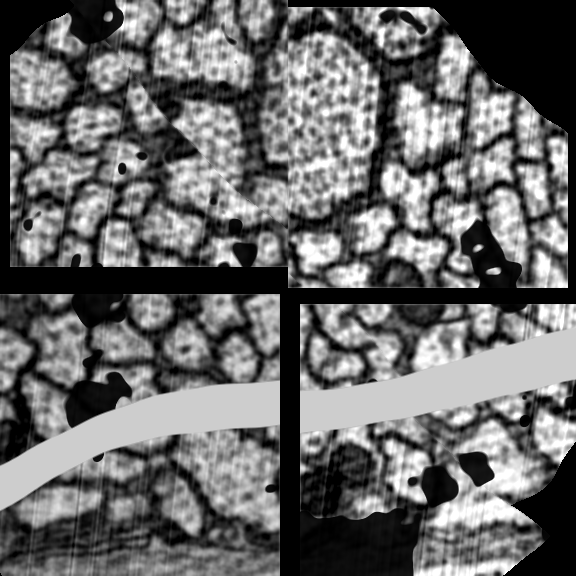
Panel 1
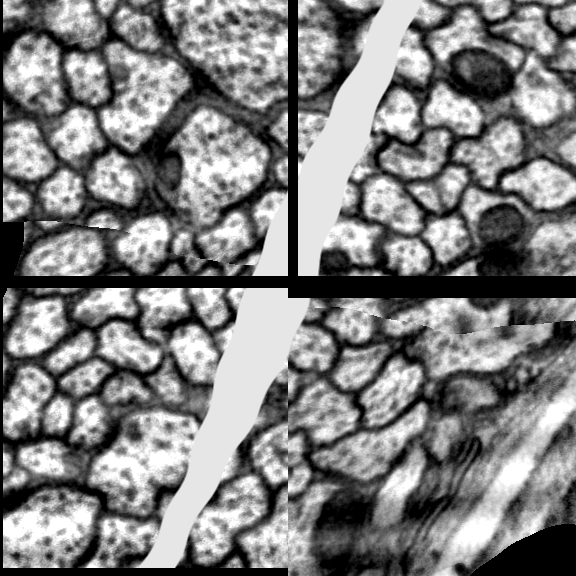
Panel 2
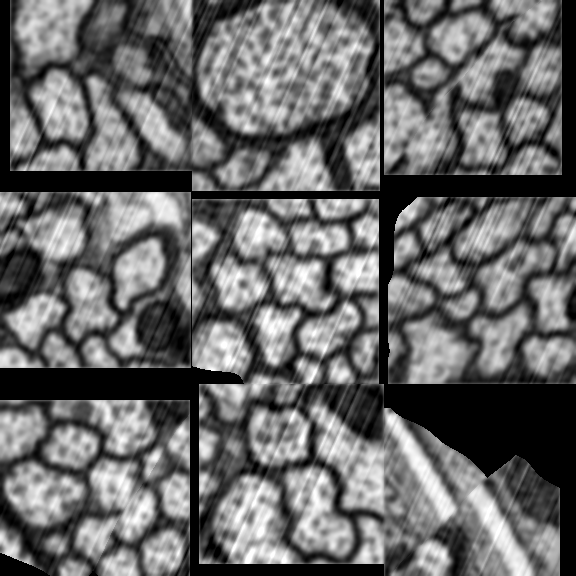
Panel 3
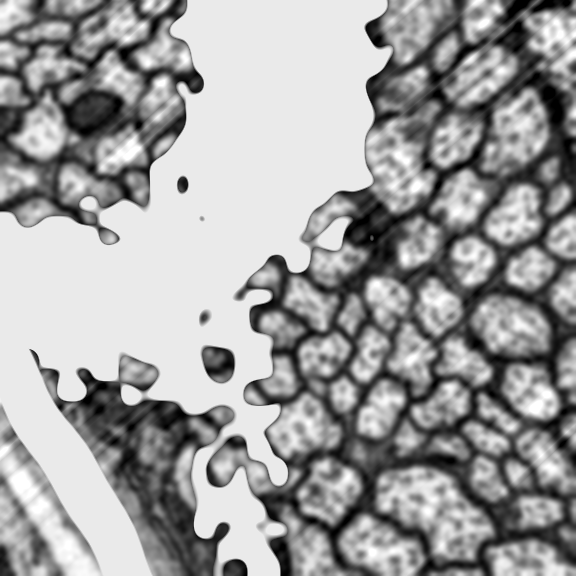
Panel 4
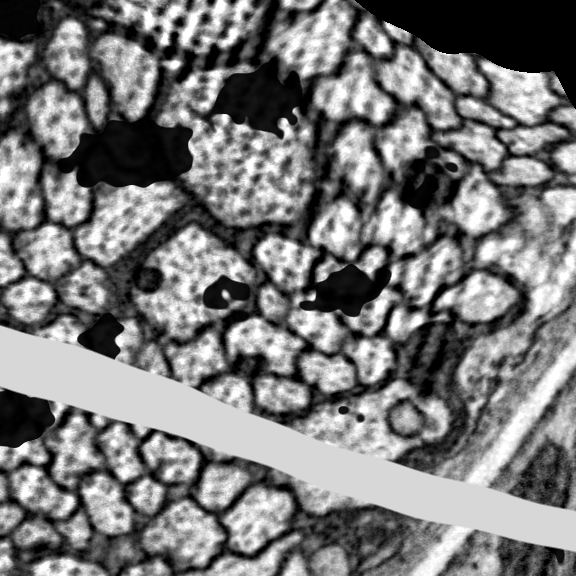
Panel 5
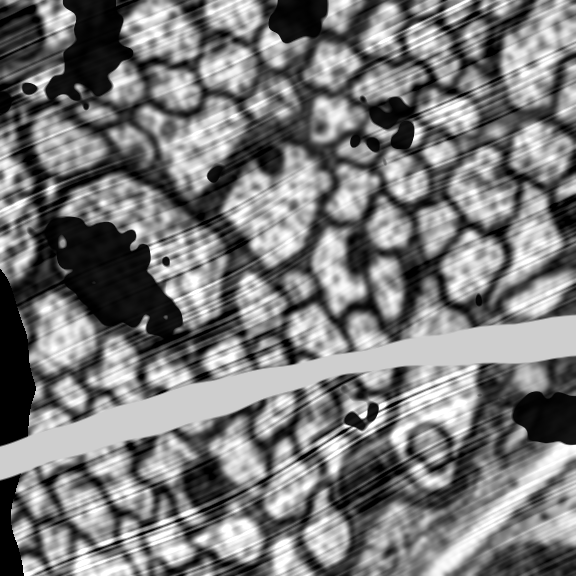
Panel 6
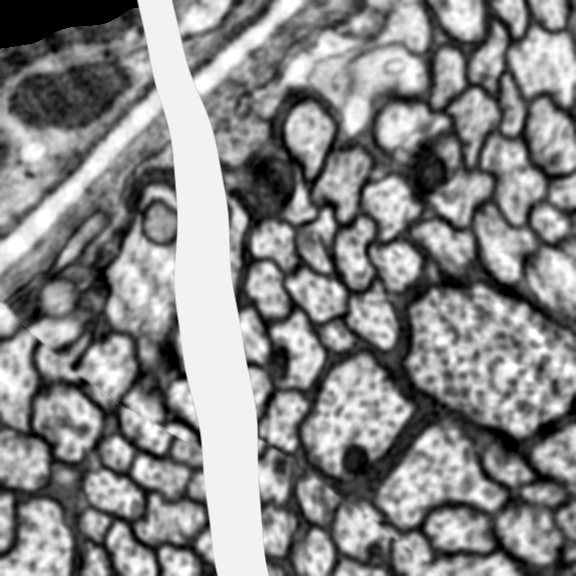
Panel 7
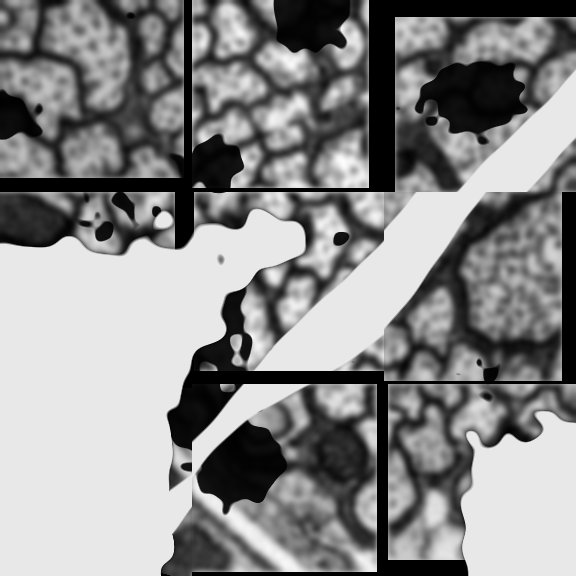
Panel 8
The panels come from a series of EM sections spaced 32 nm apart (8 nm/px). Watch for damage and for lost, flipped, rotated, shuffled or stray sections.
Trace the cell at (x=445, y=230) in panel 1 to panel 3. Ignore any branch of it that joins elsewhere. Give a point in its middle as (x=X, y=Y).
(x=502, y=279)

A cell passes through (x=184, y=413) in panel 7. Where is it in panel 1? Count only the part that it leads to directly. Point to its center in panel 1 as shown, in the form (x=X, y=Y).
(x=149, y=305)

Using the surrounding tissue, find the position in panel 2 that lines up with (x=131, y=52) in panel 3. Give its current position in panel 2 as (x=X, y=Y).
(x=457, y=429)

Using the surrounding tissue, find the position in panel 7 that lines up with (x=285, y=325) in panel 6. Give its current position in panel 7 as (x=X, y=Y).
(x=346, y=300)

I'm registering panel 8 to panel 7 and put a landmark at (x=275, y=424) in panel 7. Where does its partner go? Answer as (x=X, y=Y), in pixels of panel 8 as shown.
(x=281, y=179)

